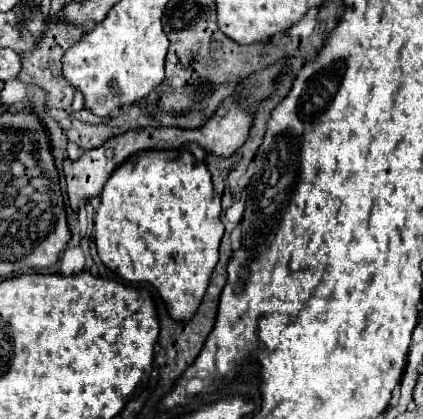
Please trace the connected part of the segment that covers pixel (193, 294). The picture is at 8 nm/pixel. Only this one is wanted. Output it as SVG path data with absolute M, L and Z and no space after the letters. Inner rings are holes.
M145 150L145 152L137 152L133 154L131 158L125 160L125 164L121 164L109 178L109 182L105 184L103 192L101 192L101 206L95 210L95 246L97 246L97 254L101 258L101 262L113 270L117 276L121 276L123 280L129 280L129 282L149 282L153 284L161 298L165 300L167 308L169 308L169 314L175 318L175 320L189 320L195 310L199 308L199 302L205 294L205 288L209 284L209 278L211 278L211 272L219 260L219 242L221 242L221 236L223 236L223 222L221 222L221 198L219 194L215 192L213 188L213 182L211 182L211 172L207 170L205 162L199 162L189 150Z

